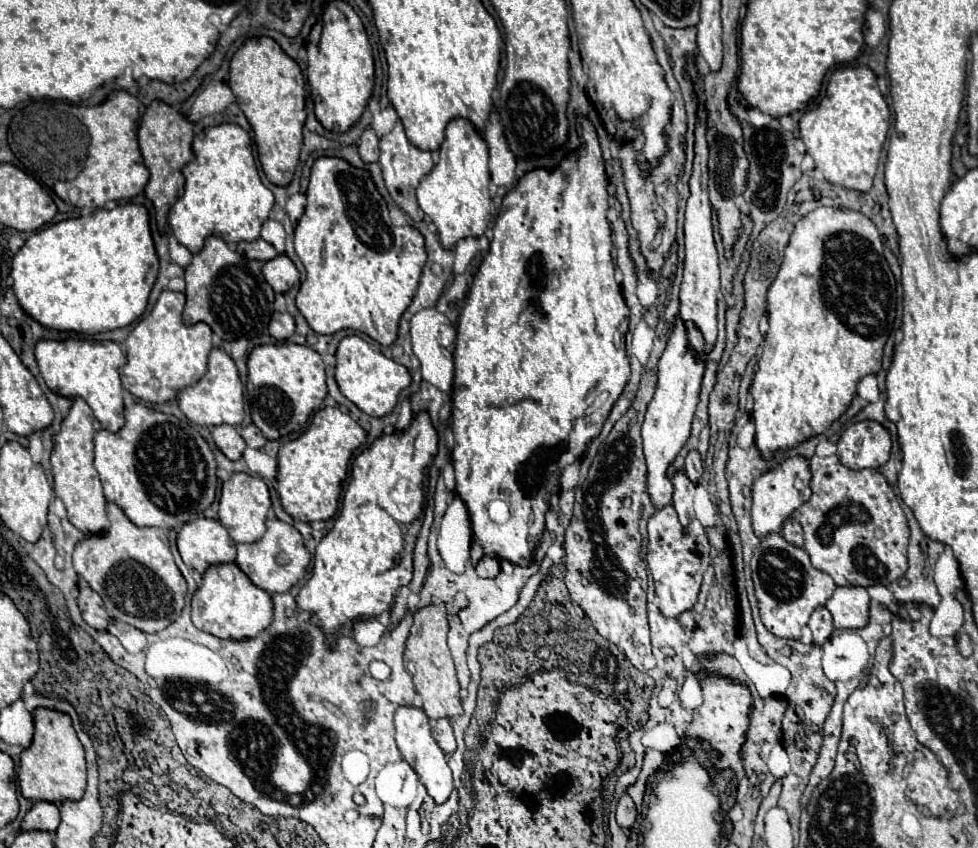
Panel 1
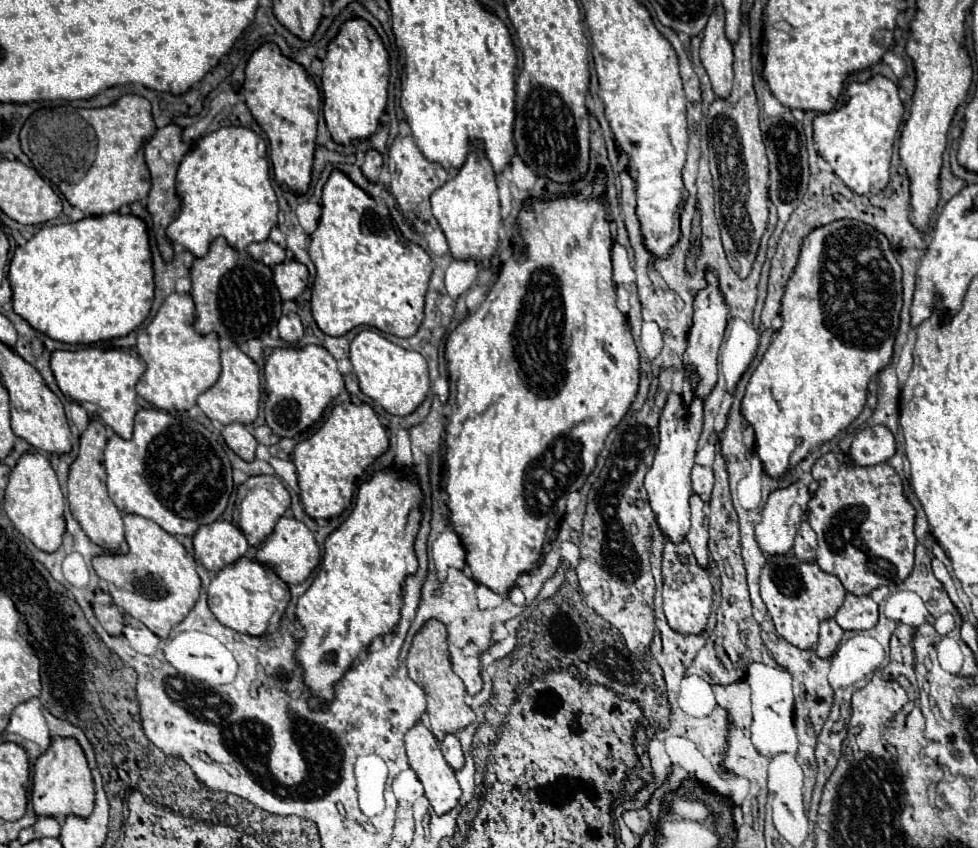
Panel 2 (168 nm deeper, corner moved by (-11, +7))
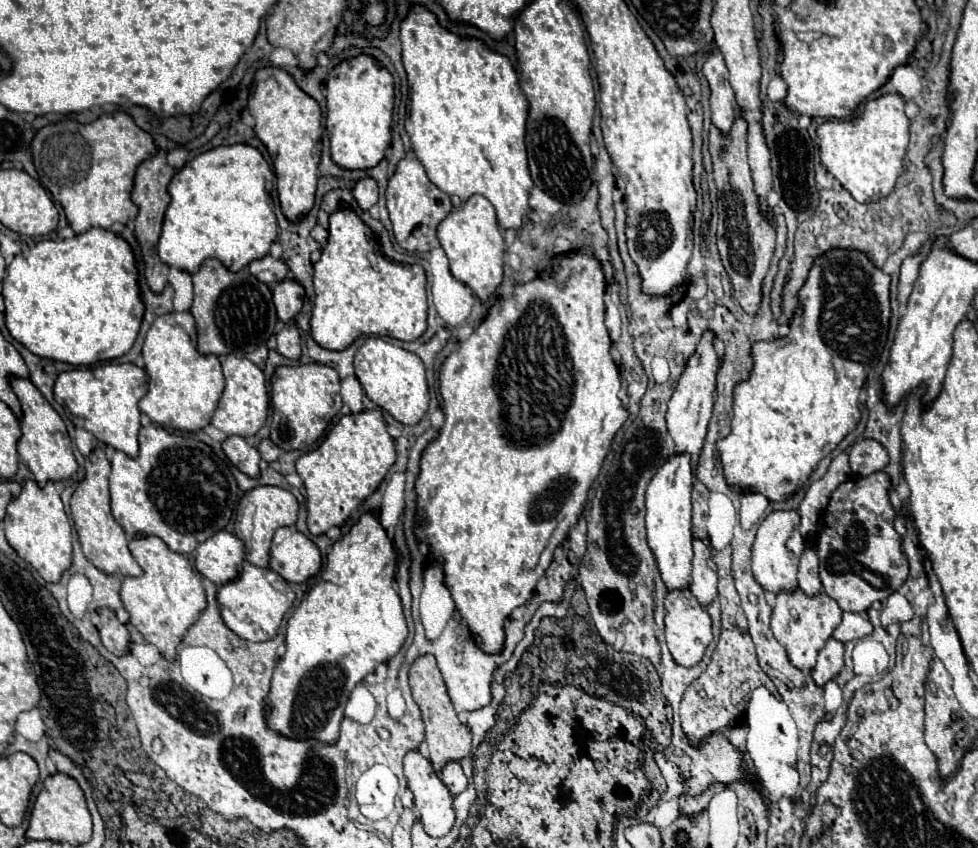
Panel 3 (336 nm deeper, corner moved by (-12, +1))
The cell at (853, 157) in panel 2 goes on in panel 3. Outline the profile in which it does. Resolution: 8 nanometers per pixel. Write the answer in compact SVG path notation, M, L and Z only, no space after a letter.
M884 94L868 100L858 118L828 120L818 126L822 166L852 194L856 202L876 202L886 198L902 172L908 146L908 116L904 114L904 98L900 94Z

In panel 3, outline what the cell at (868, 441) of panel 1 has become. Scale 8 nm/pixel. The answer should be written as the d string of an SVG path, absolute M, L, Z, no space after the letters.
M860 440L850 448L850 468L858 476L870 476L888 464L888 450L876 440Z

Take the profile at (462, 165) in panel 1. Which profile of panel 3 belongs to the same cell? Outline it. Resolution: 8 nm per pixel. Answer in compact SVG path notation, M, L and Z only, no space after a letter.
M480 194L470 196L438 224L436 236L450 260L452 276L470 286L480 300L488 300L488 296L502 282L504 266L504 236L496 220L496 210L488 202L488 198Z

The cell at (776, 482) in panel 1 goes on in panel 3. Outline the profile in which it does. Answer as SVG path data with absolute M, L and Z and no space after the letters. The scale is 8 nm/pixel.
M774 510L760 522L752 546L752 572L764 590L778 594L798 588L796 570L798 570L800 554L806 546L804 538L798 532L798 524L800 524L798 510Z

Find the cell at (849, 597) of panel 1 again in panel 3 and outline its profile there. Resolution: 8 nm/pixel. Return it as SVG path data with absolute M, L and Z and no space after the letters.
M844 612L844 618L842 618L842 624L834 630L834 638L836 640L842 640L842 642L848 642L848 640L854 640L854 638L862 638L862 636L870 636L872 634L872 622L868 620L868 614L866 612Z

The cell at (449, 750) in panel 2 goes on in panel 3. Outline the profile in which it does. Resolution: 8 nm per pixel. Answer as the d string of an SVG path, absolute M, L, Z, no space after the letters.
M448 760L448 762L442 766L440 778L442 778L442 782L448 786L448 790L450 790L454 796L460 794L460 792L466 788L466 784L468 784L468 780L466 780L466 776L464 776L464 772L462 772L460 762L454 762L454 760Z

